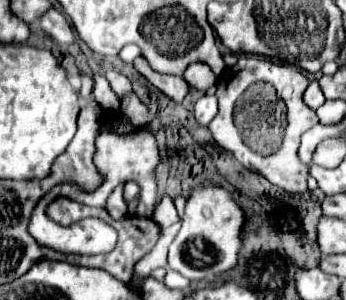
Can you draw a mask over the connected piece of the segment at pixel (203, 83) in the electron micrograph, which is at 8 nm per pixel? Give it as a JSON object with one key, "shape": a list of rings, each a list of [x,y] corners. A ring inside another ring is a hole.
{"shape":[[[193,63],[193,65],[189,65],[185,69],[183,79],[191,87],[195,87],[199,91],[207,91],[209,87],[213,87],[217,83],[217,77],[213,75],[213,71],[211,71],[211,67],[207,63]]]}

